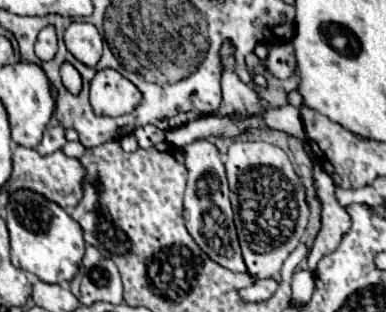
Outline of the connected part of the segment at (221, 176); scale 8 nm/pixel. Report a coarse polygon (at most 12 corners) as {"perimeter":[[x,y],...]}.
{"perimeter":[[215,144],[183,148],[185,228],[199,248],[247,272]]}

